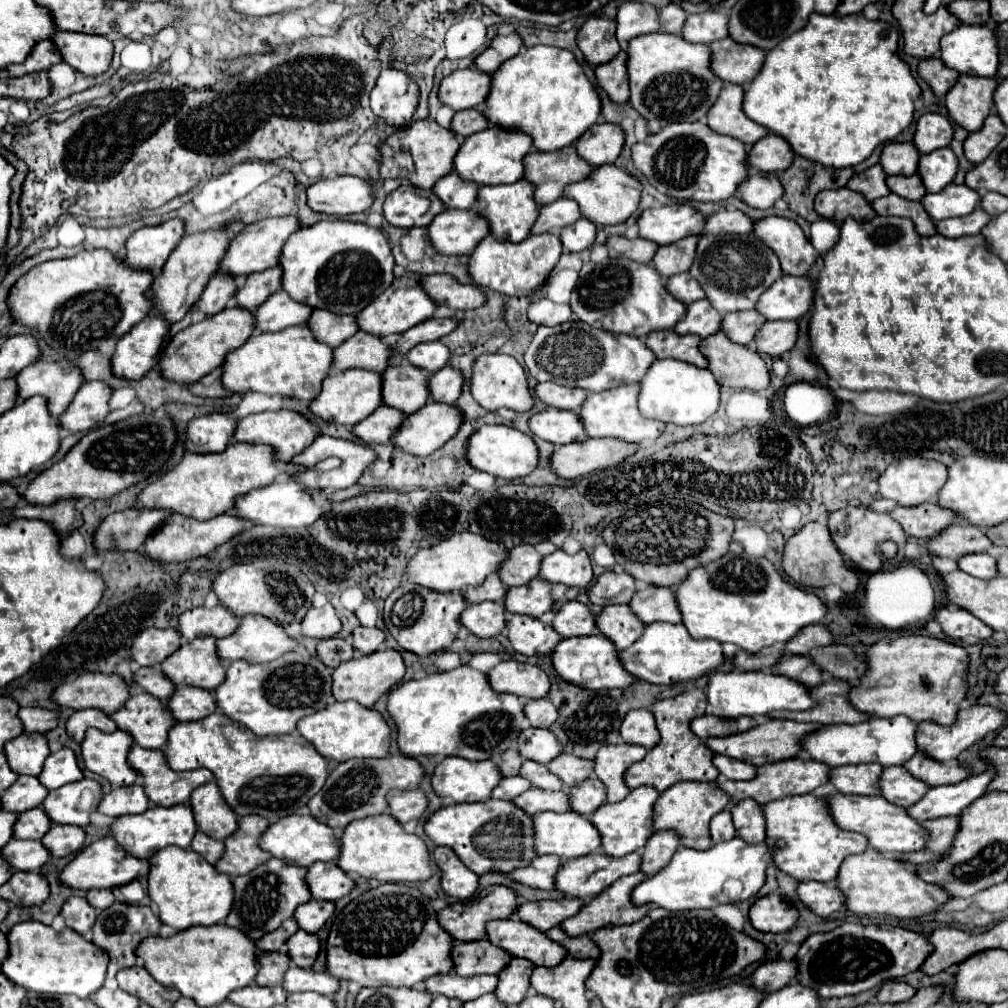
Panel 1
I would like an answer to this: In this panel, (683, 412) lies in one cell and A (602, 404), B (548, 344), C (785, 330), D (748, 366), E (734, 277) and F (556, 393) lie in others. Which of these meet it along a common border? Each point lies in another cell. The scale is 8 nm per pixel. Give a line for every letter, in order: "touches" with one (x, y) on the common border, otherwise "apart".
A: touches (642, 413)
B: touches (647, 370)
C: apart
D: touches (714, 376)
E: apart
F: apart

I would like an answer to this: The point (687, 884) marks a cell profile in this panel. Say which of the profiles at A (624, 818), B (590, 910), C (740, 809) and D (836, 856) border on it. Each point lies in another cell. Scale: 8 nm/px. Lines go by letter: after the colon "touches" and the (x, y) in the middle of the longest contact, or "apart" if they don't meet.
A: apart
B: touches (631, 892)
C: touches (747, 842)
D: touches (771, 856)

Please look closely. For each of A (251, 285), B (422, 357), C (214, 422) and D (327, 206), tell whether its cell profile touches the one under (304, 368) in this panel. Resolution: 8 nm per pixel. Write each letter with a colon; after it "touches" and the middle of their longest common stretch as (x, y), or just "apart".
A: apart
B: apart
C: apart
D: apart

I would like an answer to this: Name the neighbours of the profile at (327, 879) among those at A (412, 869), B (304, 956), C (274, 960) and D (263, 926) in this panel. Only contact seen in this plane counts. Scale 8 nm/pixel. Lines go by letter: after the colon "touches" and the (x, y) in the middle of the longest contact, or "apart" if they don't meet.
A: touches (340, 867)
B: apart
C: apart
D: touches (307, 885)

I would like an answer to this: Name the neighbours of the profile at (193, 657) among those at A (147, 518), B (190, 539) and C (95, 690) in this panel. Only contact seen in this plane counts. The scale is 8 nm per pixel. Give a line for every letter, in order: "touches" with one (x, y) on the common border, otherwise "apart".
A: apart
B: apart
C: apart

